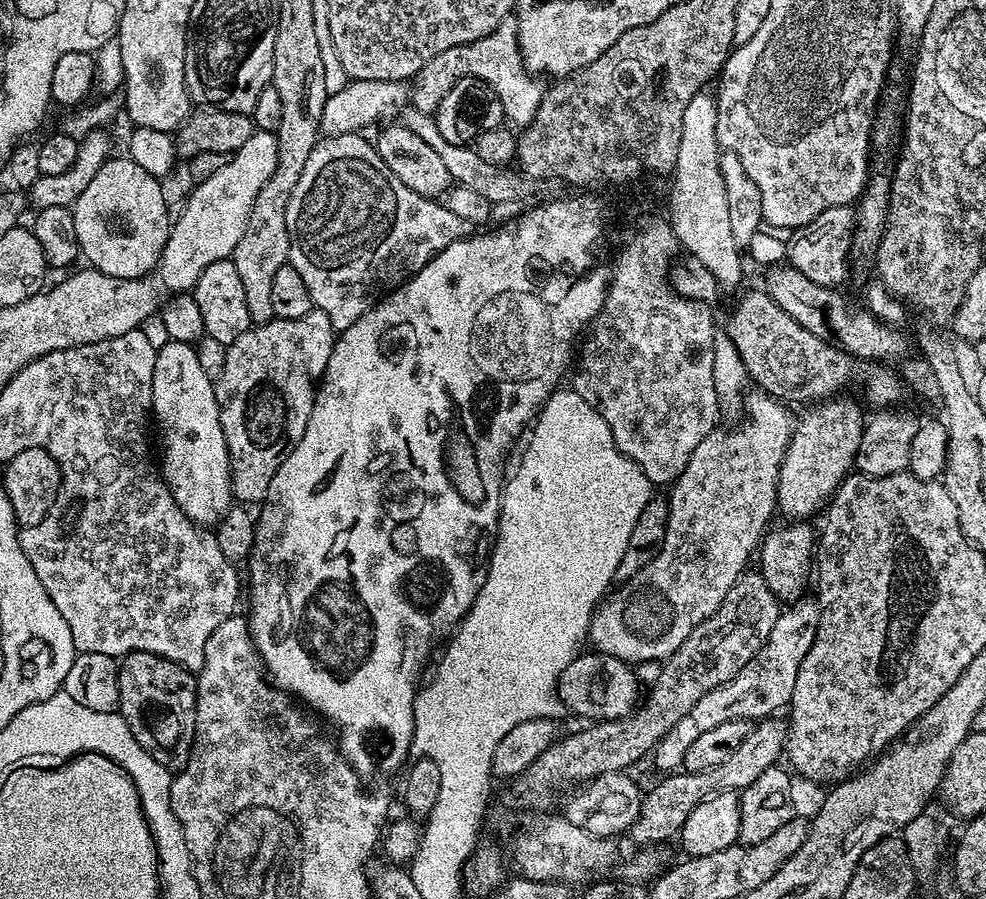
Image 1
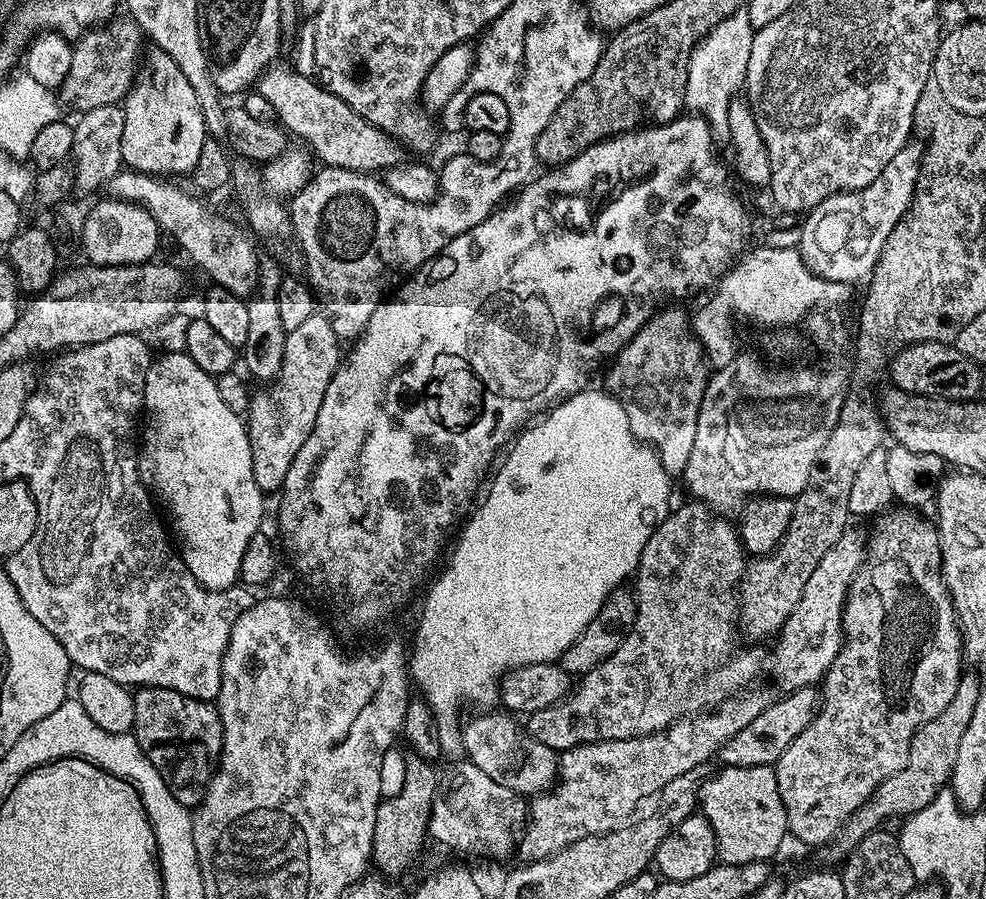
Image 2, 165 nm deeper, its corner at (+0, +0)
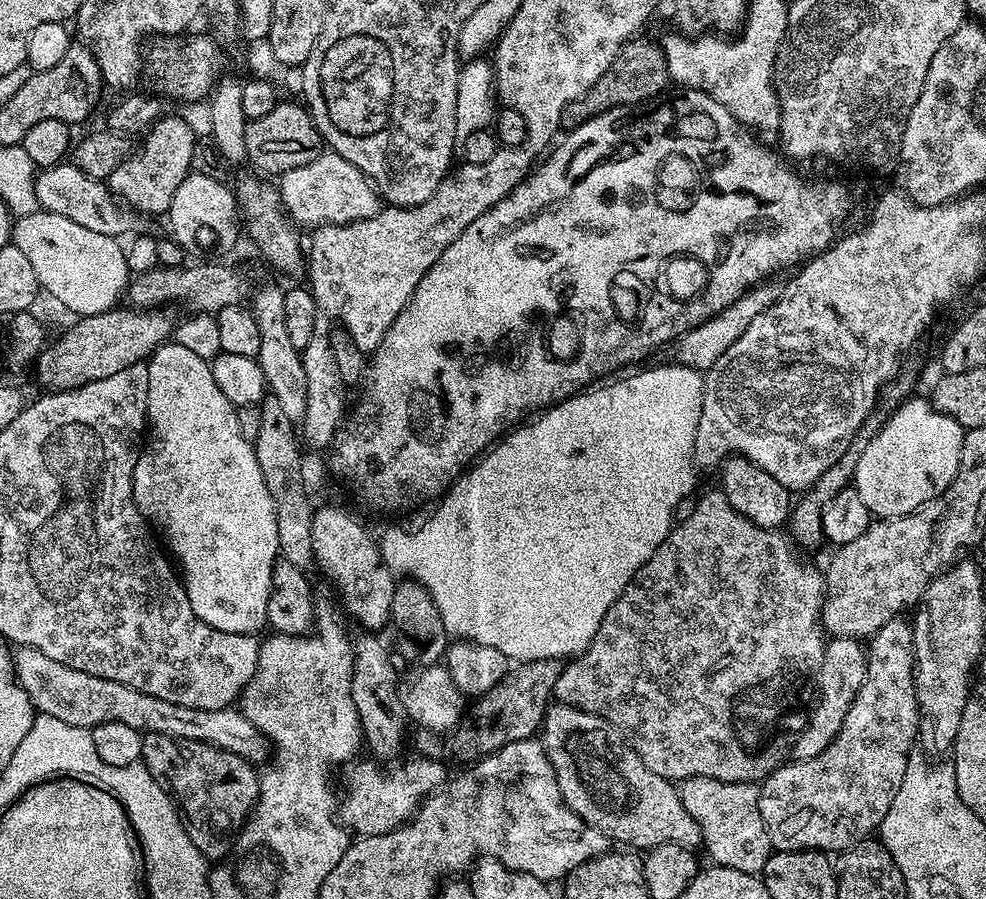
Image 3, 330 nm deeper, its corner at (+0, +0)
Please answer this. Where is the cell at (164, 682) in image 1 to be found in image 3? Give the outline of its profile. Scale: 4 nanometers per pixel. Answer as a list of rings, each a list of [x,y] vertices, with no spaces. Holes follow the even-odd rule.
[[[157,732],[144,736],[140,760],[172,797],[184,819],[184,829],[190,842],[194,842],[194,846],[198,846],[198,850],[209,861],[216,862],[227,857],[234,836],[231,828],[236,830],[243,825],[260,796],[257,769],[252,769],[255,767],[241,756],[215,748],[212,744],[177,740],[174,736]]]

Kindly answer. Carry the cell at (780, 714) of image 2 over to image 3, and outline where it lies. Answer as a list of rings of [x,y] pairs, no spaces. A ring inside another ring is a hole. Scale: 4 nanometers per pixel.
[[[832,636],[825,643],[818,695],[808,717],[808,725],[800,731],[800,735],[792,743],[791,755],[797,761],[818,758],[818,754],[822,754],[822,750],[826,750],[826,746],[834,742],[838,730],[842,730],[842,722],[846,722],[846,710],[850,710],[868,673],[869,653],[865,645],[863,648],[860,644],[863,643],[851,636]]]

